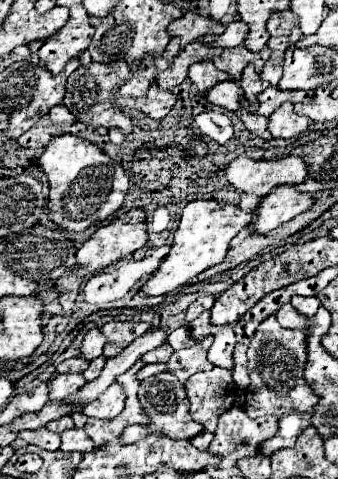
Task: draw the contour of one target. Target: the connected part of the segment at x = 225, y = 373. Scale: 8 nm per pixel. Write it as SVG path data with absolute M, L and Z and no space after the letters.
M226 368L196 372L186 380L190 414L204 426L204 432L214 432L218 416L234 406L234 390L232 370Z

